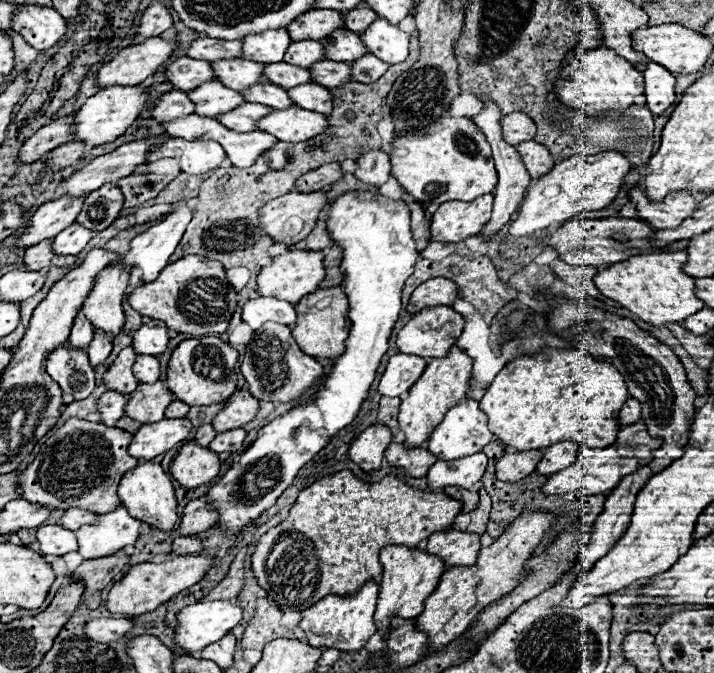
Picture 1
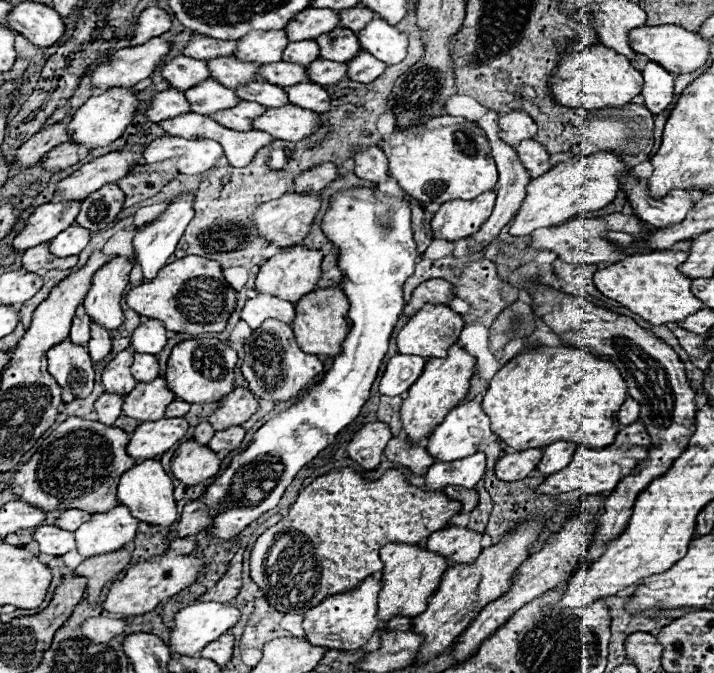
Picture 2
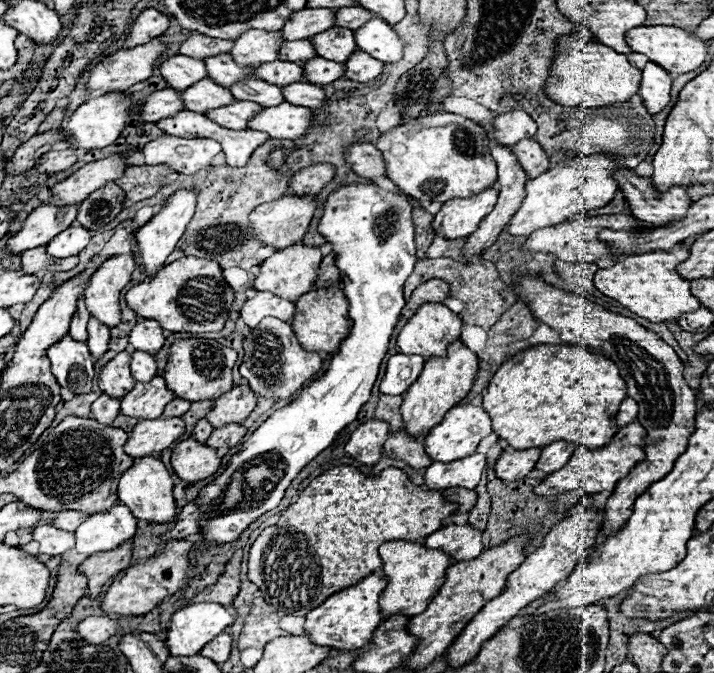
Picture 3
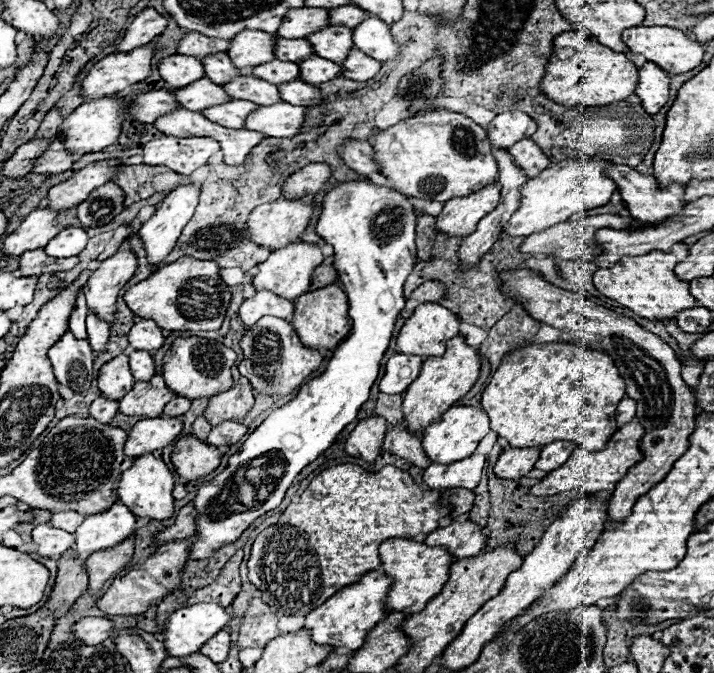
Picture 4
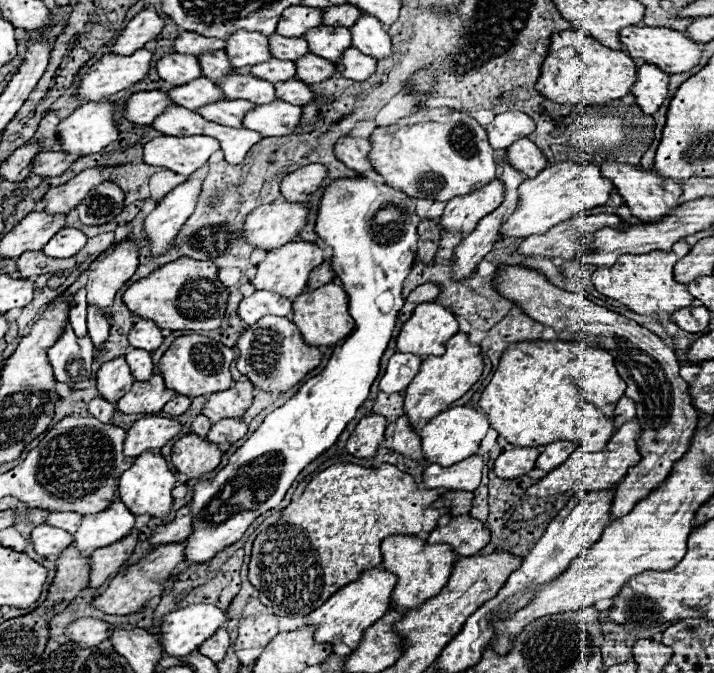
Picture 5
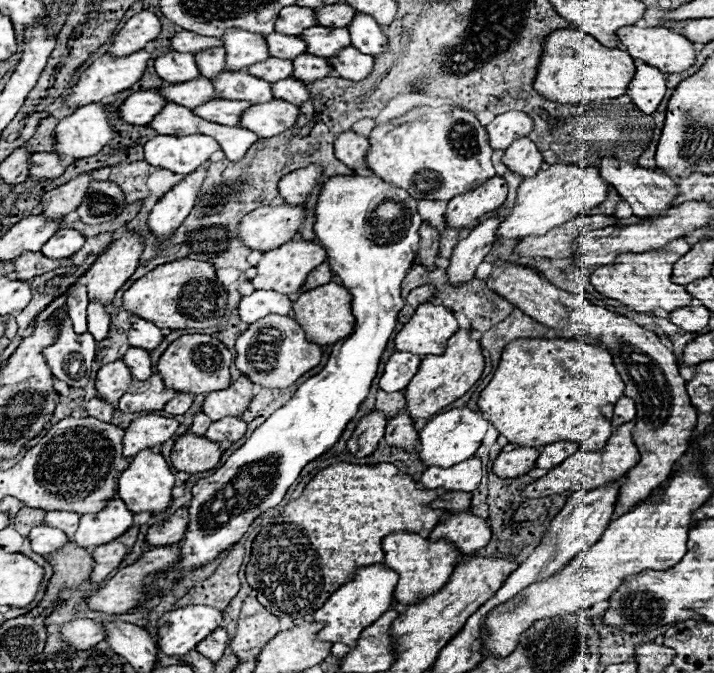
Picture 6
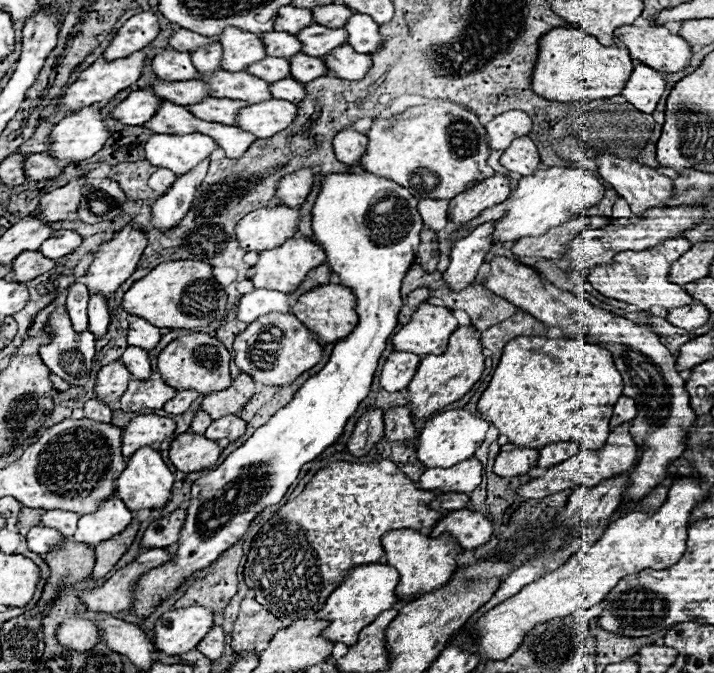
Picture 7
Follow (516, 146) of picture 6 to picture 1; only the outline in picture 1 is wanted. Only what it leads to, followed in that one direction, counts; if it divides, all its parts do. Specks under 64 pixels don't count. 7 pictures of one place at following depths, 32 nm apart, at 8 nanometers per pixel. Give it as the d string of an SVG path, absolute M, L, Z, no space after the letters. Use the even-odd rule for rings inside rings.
M534 140L518 144L516 150L518 150L518 154L520 154L520 158L522 158L522 162L524 162L524 166L532 178L540 178L540 176L548 174L554 166L548 148L534 142Z

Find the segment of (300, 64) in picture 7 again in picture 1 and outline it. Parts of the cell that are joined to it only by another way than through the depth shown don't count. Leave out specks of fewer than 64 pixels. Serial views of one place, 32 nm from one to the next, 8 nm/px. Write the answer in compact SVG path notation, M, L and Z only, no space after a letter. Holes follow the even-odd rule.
M326 60L326 64L314 64L314 68L310 68L310 76L316 84L334 88L350 80L350 64L334 64Z

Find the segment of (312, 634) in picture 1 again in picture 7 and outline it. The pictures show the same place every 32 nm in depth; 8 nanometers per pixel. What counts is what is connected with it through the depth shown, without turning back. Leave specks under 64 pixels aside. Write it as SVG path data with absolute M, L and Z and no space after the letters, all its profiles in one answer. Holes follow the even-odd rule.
M376 562L352 568L344 576L342 584L330 594L324 608L318 612L318 618L330 622L330 626L322 632L322 636L326 636L332 642L344 642L348 646L356 644L358 634L364 626L368 626L380 612L390 610L398 604L396 584L398 584L398 572L388 564Z

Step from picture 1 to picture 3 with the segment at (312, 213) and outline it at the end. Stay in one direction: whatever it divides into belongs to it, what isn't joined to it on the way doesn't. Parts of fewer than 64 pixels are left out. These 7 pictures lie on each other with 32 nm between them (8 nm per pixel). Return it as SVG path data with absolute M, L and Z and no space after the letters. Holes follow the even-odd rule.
M282 196L274 202L260 204L250 214L254 238L274 248L302 242L316 206L318 204L308 196Z

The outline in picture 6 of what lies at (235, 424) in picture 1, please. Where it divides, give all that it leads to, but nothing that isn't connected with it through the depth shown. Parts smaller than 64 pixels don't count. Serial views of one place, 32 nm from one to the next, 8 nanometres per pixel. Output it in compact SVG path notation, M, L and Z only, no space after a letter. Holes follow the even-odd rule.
M240 376L230 384L230 388L212 392L206 396L202 410L212 418L220 420L222 416L240 416L254 396L254 382L248 376Z

